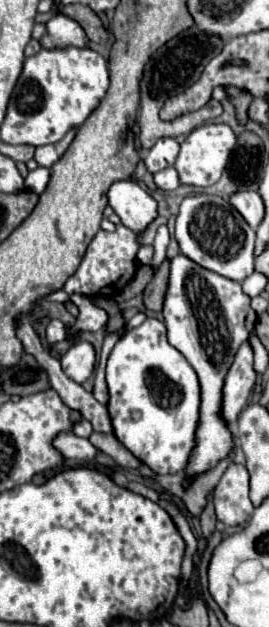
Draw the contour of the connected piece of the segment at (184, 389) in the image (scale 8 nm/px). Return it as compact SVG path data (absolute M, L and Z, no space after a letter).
M146 318L144 324L118 340L108 358L106 382L116 438L156 474L182 472L196 448L200 384L188 360L168 344L164 322Z

